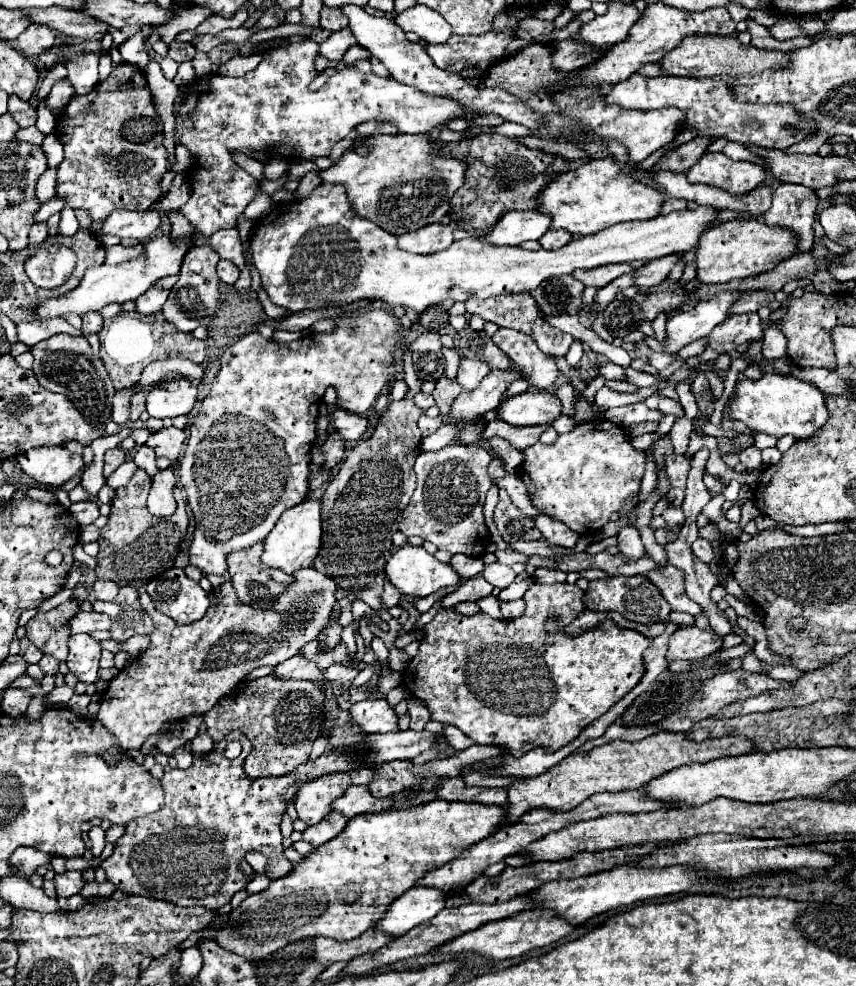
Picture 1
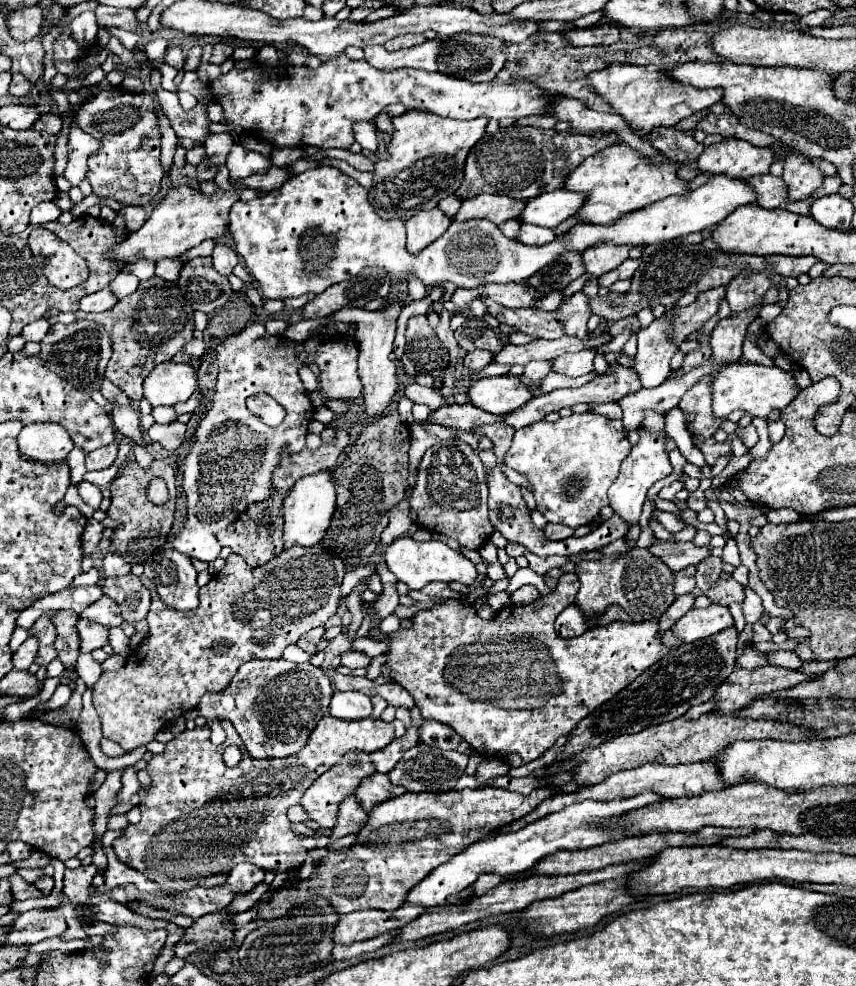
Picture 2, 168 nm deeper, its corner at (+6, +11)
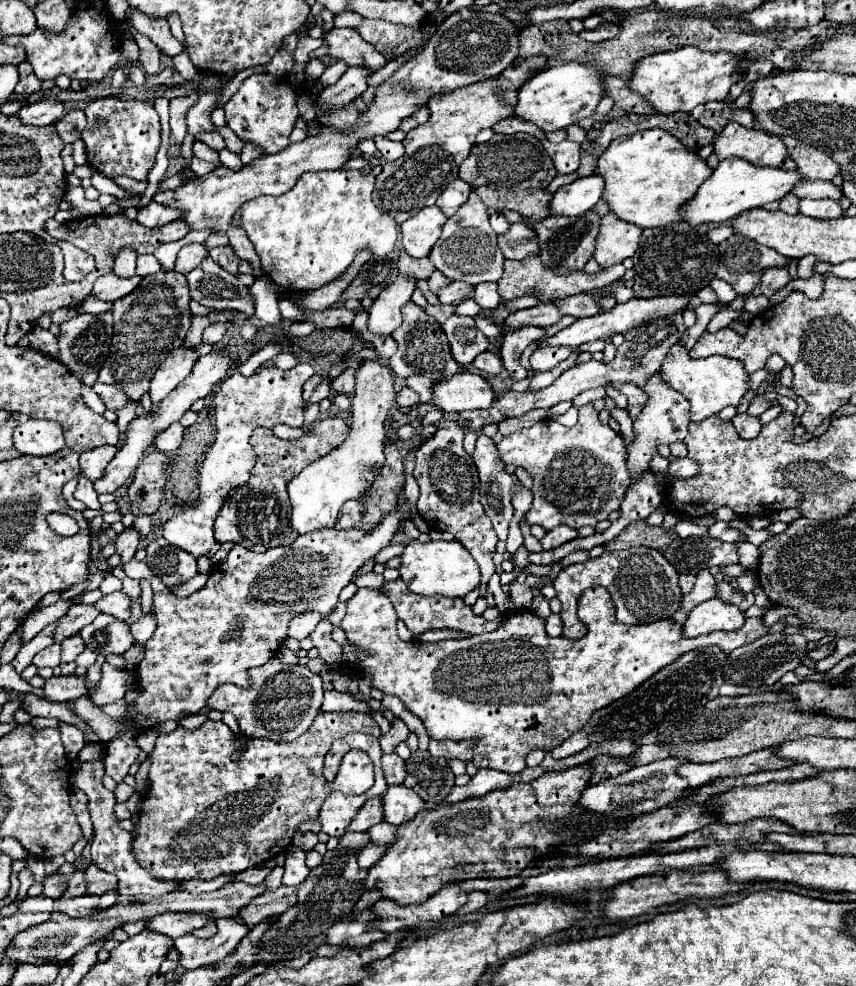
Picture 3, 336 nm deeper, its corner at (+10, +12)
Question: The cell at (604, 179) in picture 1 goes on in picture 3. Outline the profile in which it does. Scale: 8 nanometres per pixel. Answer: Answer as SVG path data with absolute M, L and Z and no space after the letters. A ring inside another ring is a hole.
M652 128L612 140L610 148L596 162L594 174L604 178L602 198L616 218L640 228L656 228L680 220L680 206L694 196L712 170L698 154L688 152L678 138L660 128Z

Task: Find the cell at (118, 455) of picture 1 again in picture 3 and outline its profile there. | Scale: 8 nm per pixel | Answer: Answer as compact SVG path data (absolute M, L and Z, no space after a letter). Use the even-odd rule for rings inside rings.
M100 446L94 450L82 452L80 454L80 474L92 482L98 480L102 476L102 470L114 458L116 452L118 452L116 446Z

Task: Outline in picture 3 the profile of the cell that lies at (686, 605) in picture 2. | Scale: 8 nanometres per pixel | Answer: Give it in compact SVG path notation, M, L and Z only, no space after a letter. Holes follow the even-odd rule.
M702 570L702 572L698 574L698 580L696 580L696 584L694 584L692 592L682 596L680 610L690 612L696 604L700 604L700 602L704 602L704 600L714 598L714 586L716 586L716 578L710 574L710 570Z

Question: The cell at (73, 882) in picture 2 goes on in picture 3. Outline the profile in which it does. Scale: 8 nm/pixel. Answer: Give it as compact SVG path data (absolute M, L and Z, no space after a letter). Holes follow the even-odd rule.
M90 864L84 870L84 882L86 882L86 894L104 894L108 890L116 888L116 878L94 864Z

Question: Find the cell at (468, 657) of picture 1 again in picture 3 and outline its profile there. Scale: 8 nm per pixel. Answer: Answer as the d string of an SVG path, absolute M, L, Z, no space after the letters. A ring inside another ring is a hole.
M358 588L358 592L348 600L348 610L342 620L342 630L346 632L348 642L370 650L370 656L360 660L360 668L372 674L372 684L384 694L396 694L410 712L414 712L426 726L428 736L434 740L474 740L474 766L476 768L494 768L502 772L522 772L526 768L526 754L532 750L550 752L562 744L572 732L580 730L588 718L618 700L620 696L630 694L636 686L648 680L654 672L674 662L680 654L704 648L708 644L718 644L726 654L738 646L744 646L752 640L758 640L768 632L762 624L762 618L746 618L744 626L732 632L714 632L700 638L684 638L682 626L672 620L656 620L652 624L626 626L618 624L614 618L614 604L610 594L604 590L604 616L594 620L588 626L586 636L578 640L568 638L550 638L544 630L544 618L532 614L530 610L516 610L504 616L504 624L494 632L468 636L462 640L440 640L432 644L404 642L396 634L396 614L388 596L380 590ZM536 632L536 634L534 634ZM540 632L540 634L538 634ZM450 678L448 684L440 682ZM462 686L462 692L460 692Z

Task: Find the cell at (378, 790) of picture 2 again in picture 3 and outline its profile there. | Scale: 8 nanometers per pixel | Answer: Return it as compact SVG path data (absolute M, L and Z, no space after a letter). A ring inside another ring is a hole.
M402 784L388 786L382 798L382 804L384 804L384 822L394 826L406 822L408 818L412 818L414 814L426 808L424 800Z

